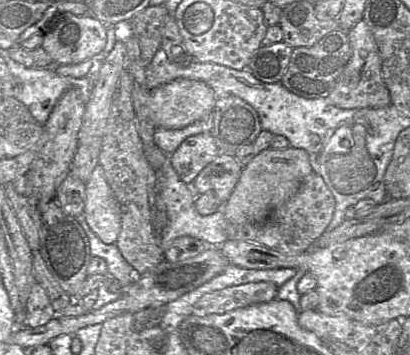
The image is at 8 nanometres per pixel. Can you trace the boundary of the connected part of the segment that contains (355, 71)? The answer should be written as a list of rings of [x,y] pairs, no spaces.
[[[364,19],[348,31],[352,56],[335,87],[326,97],[329,104],[342,109],[382,108],[391,105],[389,90],[382,78],[382,63],[375,38]]]

